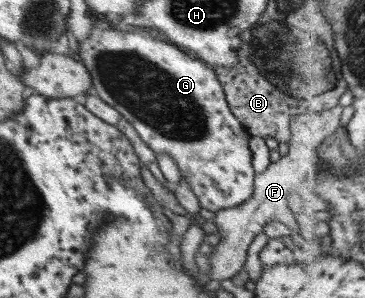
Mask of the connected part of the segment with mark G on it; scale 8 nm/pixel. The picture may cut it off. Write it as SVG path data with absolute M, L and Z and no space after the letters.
M94 17L88 37L77 42L76 57L89 73L94 95L113 107L155 155L172 157L200 207L215 212L240 205L251 196L255 174L250 161L252 153L248 148L250 135L230 111L213 68L164 41L122 33L114 27L102 29L96 25Z

